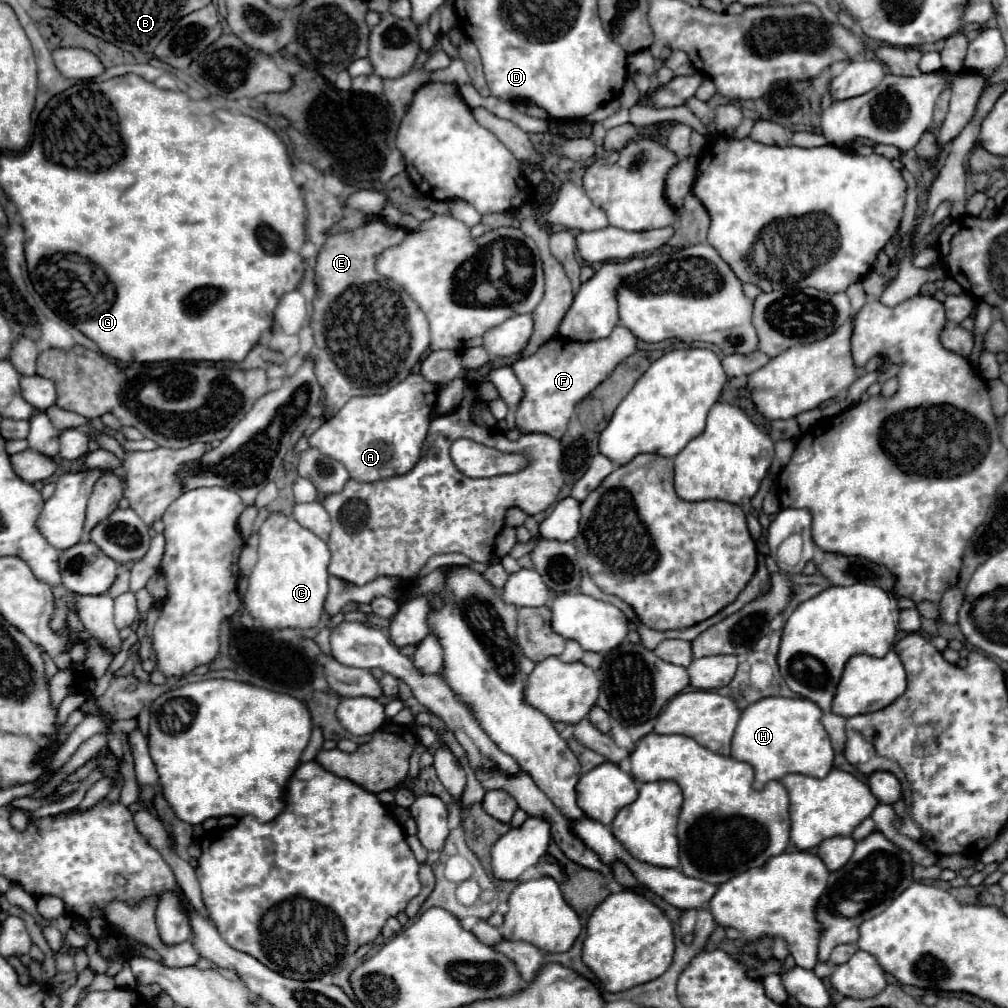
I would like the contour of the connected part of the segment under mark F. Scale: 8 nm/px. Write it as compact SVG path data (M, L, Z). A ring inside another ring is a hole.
M624 325L614 327L612 335L596 341L566 341L558 351L550 345L542 345L536 355L520 359L512 365L516 377L524 387L524 397L516 409L518 429L522 433L536 431L560 439L566 425L574 413L576 403L580 403L588 393L592 393L602 381L606 381L616 365L636 351L636 337Z

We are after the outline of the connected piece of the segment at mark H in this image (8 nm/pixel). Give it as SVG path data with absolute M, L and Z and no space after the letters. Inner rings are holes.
M766 697L742 711L732 737L732 757L754 767L754 789L764 789L766 783L782 779L788 773L802 773L820 779L828 775L832 769L834 751L820 719L820 707L808 699L798 697Z

